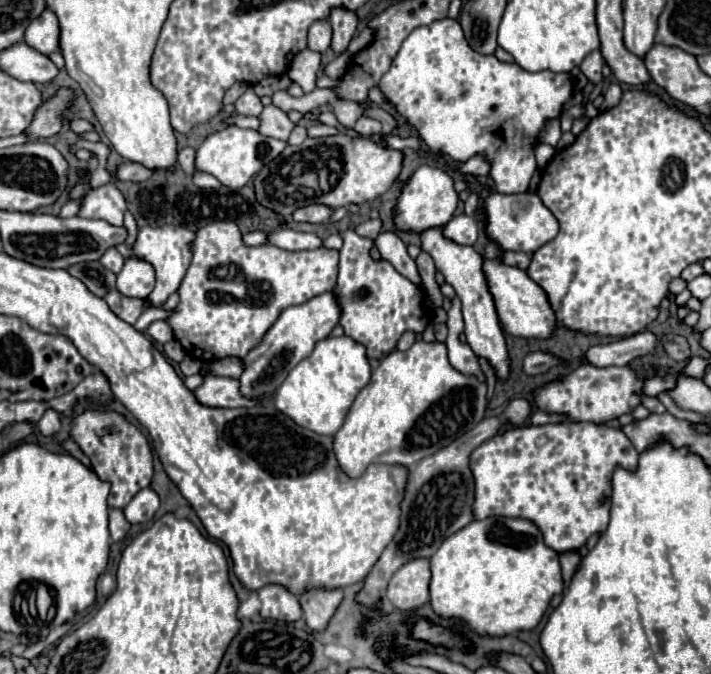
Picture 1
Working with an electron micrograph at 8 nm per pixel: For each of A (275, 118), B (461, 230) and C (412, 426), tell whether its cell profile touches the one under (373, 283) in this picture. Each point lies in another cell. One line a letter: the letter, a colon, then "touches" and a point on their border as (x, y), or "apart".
A: apart
B: apart
C: touches (386, 355)

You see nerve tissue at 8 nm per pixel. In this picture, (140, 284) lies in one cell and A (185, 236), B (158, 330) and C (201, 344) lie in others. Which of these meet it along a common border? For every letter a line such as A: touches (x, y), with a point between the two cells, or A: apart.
A: touches (153, 269)
B: apart
C: apart

